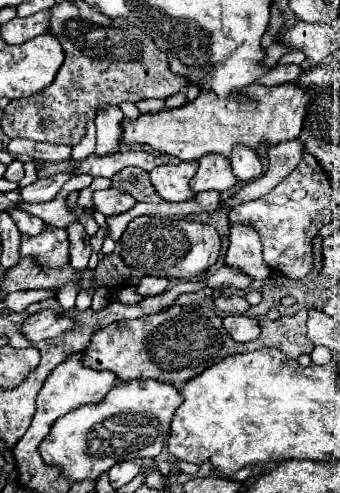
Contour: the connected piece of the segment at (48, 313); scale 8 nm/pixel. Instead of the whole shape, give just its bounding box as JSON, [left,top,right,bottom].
[22,310,78,342]

